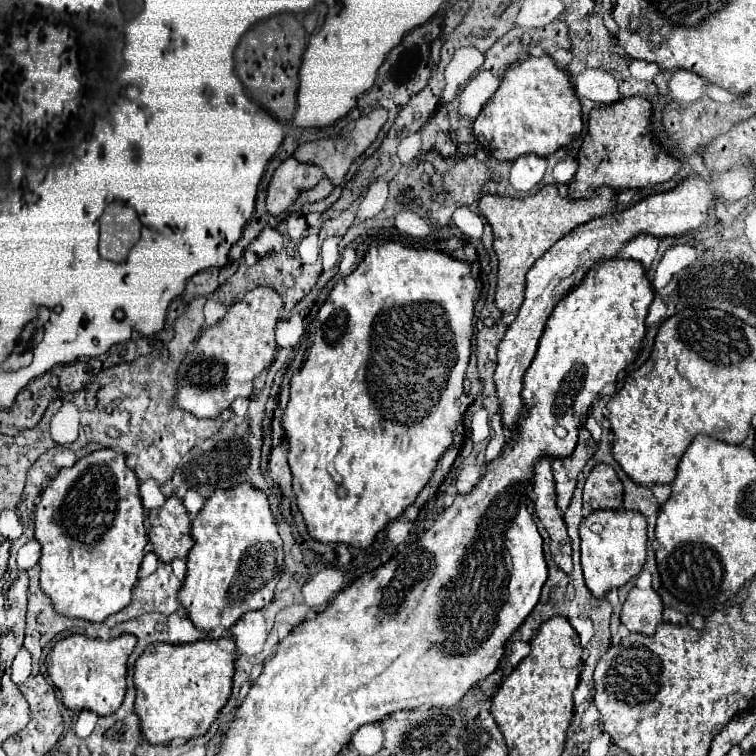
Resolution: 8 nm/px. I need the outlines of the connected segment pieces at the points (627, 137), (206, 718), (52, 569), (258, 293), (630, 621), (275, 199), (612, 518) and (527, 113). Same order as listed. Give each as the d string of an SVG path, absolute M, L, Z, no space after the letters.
M628 97L614 105L596 107L590 111L588 133L578 153L578 175L568 185L568 197L580 199L588 197L590 191L610 185L616 189L634 189L634 187L654 187L658 183L670 181L680 163L670 157L664 147L658 145L654 149L654 133L652 133L652 103L644 97Z
M234 637L200 639L194 643L152 643L136 661L136 713L142 719L142 735L148 743L170 743L184 737L204 735L216 721L220 709L228 703L232 679L236 673Z
M98 449L90 455L86 455L86 457L78 459L74 463L74 467L60 469L58 475L48 483L48 487L42 491L40 497L42 497L42 501L38 505L38 513L34 517L34 523L36 523L36 539L42 545L42 559L40 559L40 567L42 567L40 587L42 587L42 591L46 591L46 595L52 599L56 611L66 615L66 617L78 617L78 619L86 619L86 621L104 621L106 617L118 613L122 607L126 607L130 603L130 593L132 593L134 583L138 581L138 569L140 569L140 563L146 555L146 545L148 545L146 529L144 529L144 507L142 507L140 493L138 493L138 477L132 469L126 467L124 455L116 453L112 449Z
M256 287L244 295L242 301L234 303L222 321L214 327L206 329L202 337L196 341L194 351L184 359L178 371L178 395L176 403L180 409L190 411L196 417L218 417L236 397L250 397L254 387L254 379L274 361L276 357L276 339L274 327L280 319L282 311L282 297L272 287Z
M634 587L622 607L620 621L632 633L654 635L656 627L662 623L662 599L652 587Z
M294 157L282 161L268 185L268 195L266 195L268 213L280 215L298 199L302 191L316 187L318 181L322 179L324 179L324 173L316 165L300 163Z
M594 511L580 523L580 551L582 551L582 571L586 587L594 597L604 597L610 589L626 585L634 575L642 571L644 559L646 559L646 519L638 511Z
M542 55L508 67L498 91L476 117L474 135L484 141L496 159L512 161L530 153L548 157L560 147L570 145L582 127L580 101L570 83L570 75L550 55Z

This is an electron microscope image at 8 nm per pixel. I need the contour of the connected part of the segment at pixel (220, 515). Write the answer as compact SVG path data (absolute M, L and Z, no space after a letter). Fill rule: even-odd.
M242 483L228 491L214 491L214 495L210 495L202 511L192 521L192 535L196 545L188 553L188 573L178 591L178 599L188 611L194 627L202 631L212 631L216 627L230 629L244 613L262 609L272 601L276 583L280 581L284 569L284 551L268 497L262 491L250 483Z

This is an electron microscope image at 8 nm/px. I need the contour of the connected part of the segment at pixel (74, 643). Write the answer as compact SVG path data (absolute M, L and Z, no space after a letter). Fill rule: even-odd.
M70 635L58 641L46 657L48 677L62 693L62 703L68 709L90 709L98 715L118 711L126 693L126 661L136 645L134 635L120 635L110 641L90 639L86 635Z

